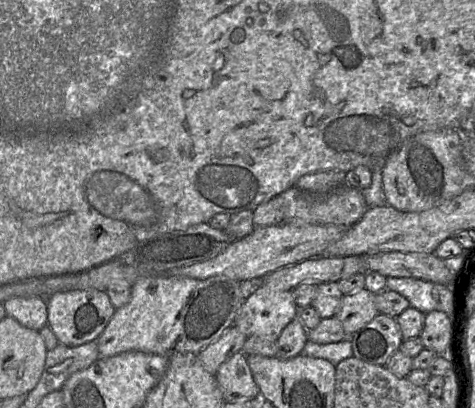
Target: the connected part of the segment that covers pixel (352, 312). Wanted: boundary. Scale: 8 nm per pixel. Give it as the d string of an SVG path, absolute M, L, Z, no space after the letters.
M366 288L343 296L336 317L342 323L346 337L352 336L379 314L374 296L375 293Z

